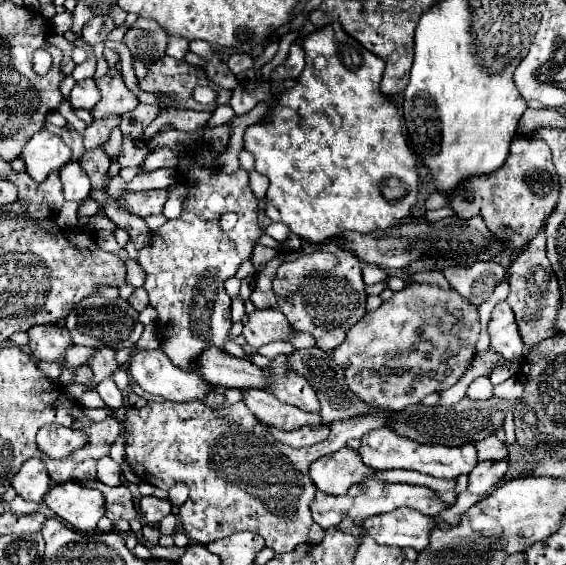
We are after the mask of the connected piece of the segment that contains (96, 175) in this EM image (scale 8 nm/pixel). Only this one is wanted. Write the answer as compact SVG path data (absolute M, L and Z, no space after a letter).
M91 148L91 150L87 150L83 154L83 158L79 160L79 164L87 172L87 176L91 178L91 186L93 186L91 198L97 200L97 202L107 202L109 196L103 192L103 176L107 174L107 170L111 166L111 160L105 154L105 150L103 148Z

